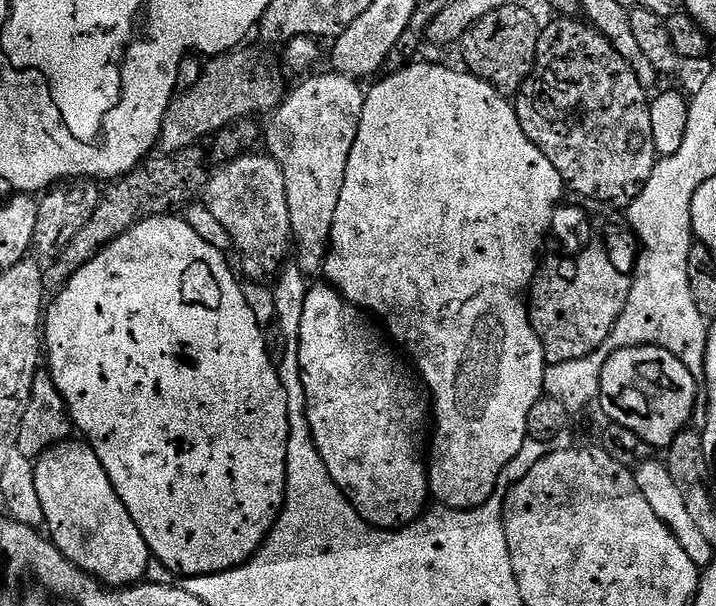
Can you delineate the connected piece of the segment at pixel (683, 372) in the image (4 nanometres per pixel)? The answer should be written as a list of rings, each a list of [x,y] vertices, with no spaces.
[[[636,344],[613,352],[602,366],[598,405],[611,423],[634,430],[649,449],[667,450],[675,436],[693,423],[696,376],[693,369],[659,344]]]

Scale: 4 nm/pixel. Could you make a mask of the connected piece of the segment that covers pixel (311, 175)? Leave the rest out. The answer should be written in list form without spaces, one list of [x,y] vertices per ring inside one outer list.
[[[328,70],[325,76],[309,75],[305,84],[289,91],[280,107],[271,113],[272,121],[266,128],[267,155],[278,162],[286,178],[286,206],[290,206],[290,226],[294,241],[294,260],[305,274],[319,273],[324,266],[324,255],[334,230],[334,213],[338,211],[338,198],[342,198],[342,186],[346,178],[346,162],[350,162],[350,150],[358,134],[358,126],[364,109],[365,89],[360,89],[359,79],[345,76],[343,72]]]

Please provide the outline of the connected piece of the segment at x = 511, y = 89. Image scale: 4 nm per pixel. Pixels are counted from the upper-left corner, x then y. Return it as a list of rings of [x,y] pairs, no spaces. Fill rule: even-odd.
[[[514,2],[510,6],[502,6],[502,10],[486,14],[486,18],[478,21],[464,36],[462,49],[464,60],[468,63],[465,64],[467,71],[479,80],[485,80],[501,96],[515,97],[536,64],[539,37],[540,28],[535,25],[523,3]]]

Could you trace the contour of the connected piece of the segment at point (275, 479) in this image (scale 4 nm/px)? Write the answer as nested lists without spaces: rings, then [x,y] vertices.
[[[179,215],[151,216],[142,222],[138,222],[130,230],[126,230],[126,234],[122,234],[118,239],[111,240],[109,244],[105,244],[90,262],[83,264],[68,279],[63,288],[53,295],[56,296],[53,300],[51,297],[50,303],[42,316],[42,344],[46,349],[46,368],[52,377],[52,384],[58,386],[58,390],[66,402],[68,414],[72,418],[75,431],[87,443],[91,444],[92,449],[98,454],[98,462],[102,462],[102,466],[106,470],[106,474],[110,478],[118,498],[122,498],[122,506],[126,506],[126,510],[130,510],[130,518],[134,518],[134,526],[138,526],[142,538],[146,538],[146,546],[149,553],[155,559],[160,560],[162,566],[168,568],[169,573],[175,574],[177,577],[205,576],[215,572],[225,572],[231,568],[238,567],[240,564],[245,564],[259,550],[260,545],[267,538],[269,530],[274,526],[274,522],[282,510],[284,495],[286,494],[286,442],[288,441],[286,390],[280,381],[280,373],[277,365],[274,363],[274,356],[268,353],[268,344],[264,341],[264,332],[260,329],[260,320],[256,317],[256,312],[252,309],[252,304],[248,301],[247,294],[240,289],[240,284],[236,281],[237,273],[234,271],[234,268],[234,273],[232,273],[232,268],[228,265],[228,258],[225,253],[218,251],[214,246],[210,246],[210,242],[205,242],[203,238],[198,238],[198,234],[194,234],[194,230],[190,230],[190,226]]]

